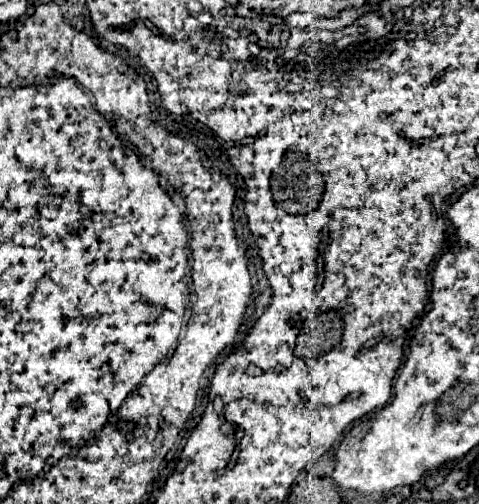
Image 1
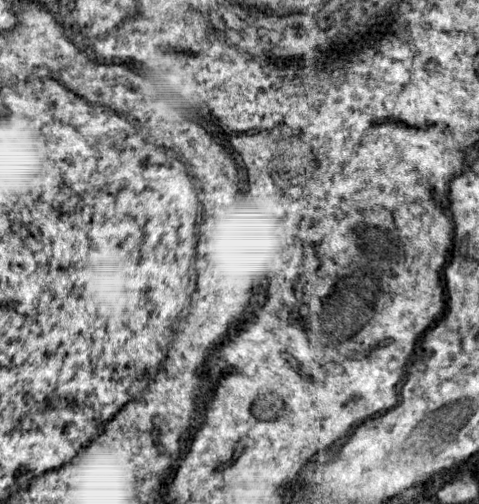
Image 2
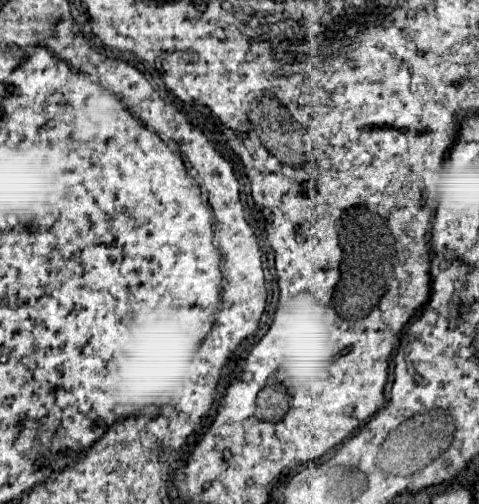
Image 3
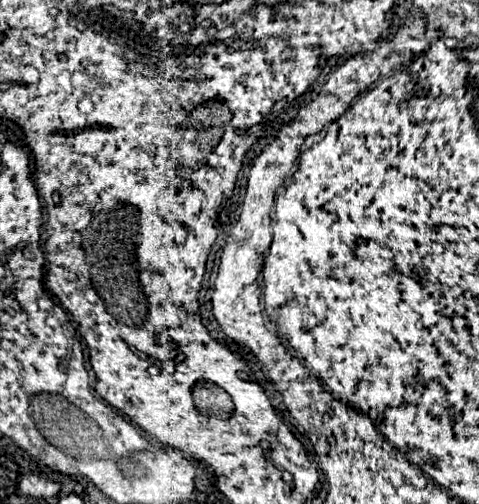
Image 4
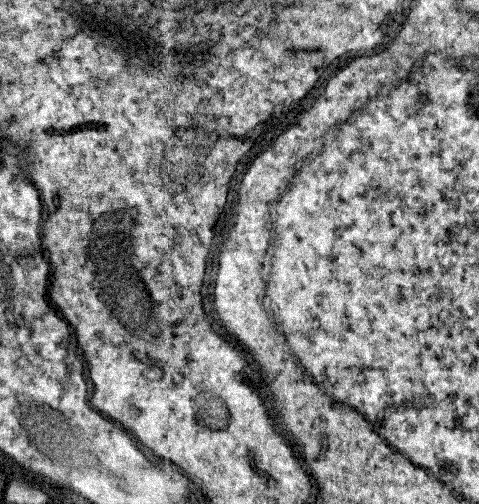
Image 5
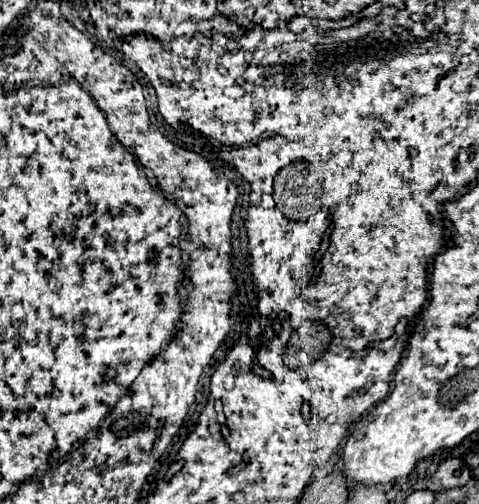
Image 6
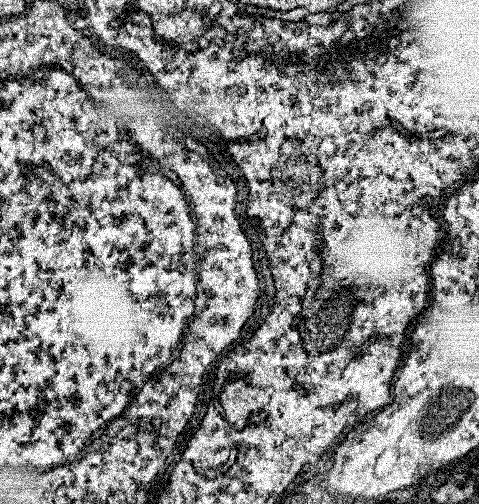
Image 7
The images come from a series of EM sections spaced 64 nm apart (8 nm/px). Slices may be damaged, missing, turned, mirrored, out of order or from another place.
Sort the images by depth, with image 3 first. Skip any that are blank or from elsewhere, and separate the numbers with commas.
3, 4, 5, 2, 7, 1, 6

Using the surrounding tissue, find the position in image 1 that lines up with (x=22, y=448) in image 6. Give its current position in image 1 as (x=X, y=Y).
(x=29, y=439)

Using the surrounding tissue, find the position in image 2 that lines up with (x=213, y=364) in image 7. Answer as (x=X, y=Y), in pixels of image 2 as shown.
(x=201, y=360)

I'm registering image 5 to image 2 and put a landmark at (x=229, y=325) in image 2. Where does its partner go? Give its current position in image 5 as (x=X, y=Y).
(x=235, y=331)

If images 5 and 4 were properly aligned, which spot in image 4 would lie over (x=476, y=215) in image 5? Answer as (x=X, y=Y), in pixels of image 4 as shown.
(x=459, y=214)

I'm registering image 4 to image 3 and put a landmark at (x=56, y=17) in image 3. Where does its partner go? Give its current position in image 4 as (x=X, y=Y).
(x=426, y=8)

